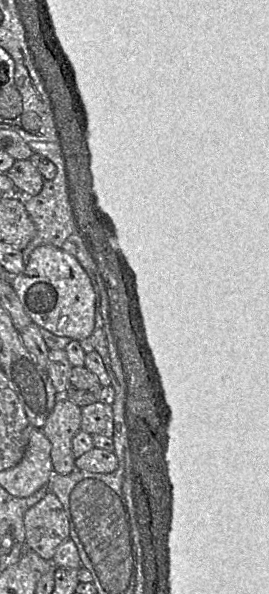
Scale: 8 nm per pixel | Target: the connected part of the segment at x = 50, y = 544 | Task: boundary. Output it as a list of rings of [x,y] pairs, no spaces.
[[[48,492],[24,514],[25,546],[41,558],[50,561],[57,547],[69,537],[69,520],[57,496]]]

